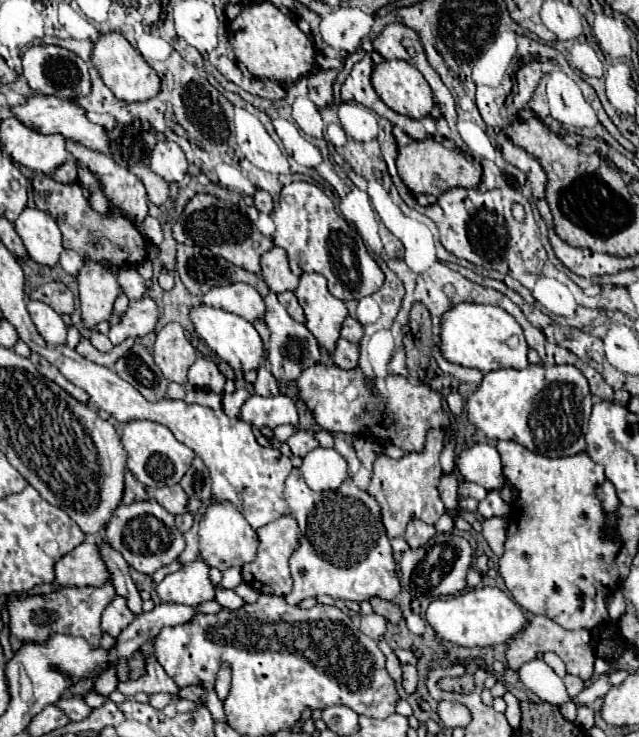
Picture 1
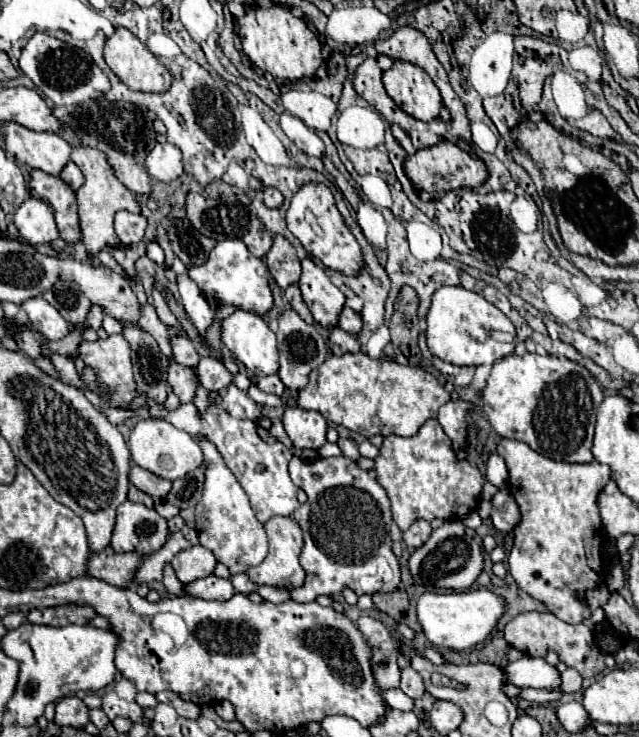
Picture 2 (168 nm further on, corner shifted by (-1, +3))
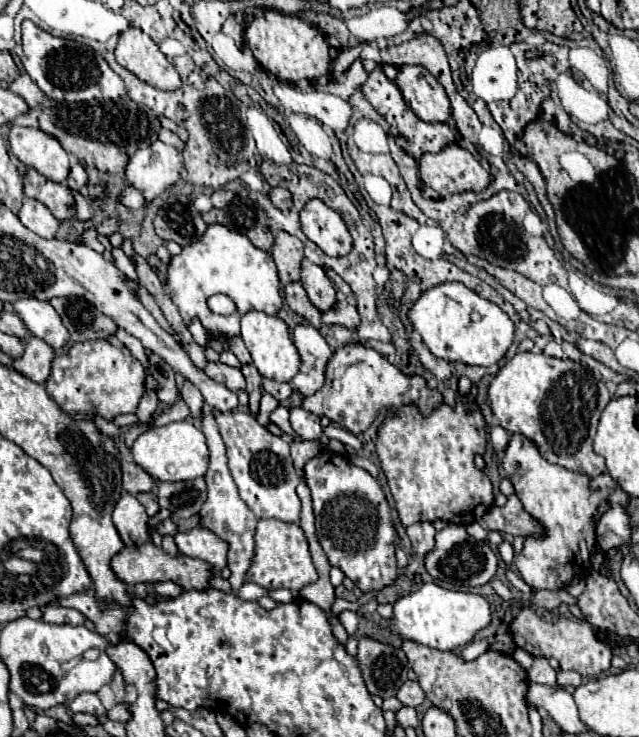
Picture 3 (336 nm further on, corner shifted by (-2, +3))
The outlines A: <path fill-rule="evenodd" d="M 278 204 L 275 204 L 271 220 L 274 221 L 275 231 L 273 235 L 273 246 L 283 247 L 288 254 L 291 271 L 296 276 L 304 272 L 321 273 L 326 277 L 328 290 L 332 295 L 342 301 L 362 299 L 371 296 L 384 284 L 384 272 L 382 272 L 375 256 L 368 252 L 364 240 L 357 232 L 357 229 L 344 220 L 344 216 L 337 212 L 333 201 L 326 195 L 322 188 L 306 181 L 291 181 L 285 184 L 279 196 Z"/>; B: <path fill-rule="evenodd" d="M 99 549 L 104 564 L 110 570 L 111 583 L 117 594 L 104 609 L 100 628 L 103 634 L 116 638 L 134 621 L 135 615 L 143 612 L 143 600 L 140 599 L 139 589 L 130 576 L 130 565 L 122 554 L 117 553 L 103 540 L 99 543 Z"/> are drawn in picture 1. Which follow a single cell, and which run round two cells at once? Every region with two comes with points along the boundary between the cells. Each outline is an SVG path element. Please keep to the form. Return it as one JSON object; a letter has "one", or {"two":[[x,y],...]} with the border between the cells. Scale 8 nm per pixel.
{"A":"one","B":{"two":[[117,595],[121,594],[126,599],[126,606],[135,614]]}}

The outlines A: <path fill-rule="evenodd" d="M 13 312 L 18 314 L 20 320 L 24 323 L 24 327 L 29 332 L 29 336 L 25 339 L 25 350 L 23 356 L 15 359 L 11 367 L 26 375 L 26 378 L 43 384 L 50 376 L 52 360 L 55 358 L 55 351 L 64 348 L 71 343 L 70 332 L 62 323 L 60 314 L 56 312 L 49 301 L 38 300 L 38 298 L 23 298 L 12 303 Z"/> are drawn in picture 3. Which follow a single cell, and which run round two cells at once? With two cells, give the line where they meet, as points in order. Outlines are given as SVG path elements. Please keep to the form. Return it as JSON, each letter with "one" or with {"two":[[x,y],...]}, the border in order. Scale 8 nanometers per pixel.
{"A":{"two":[[29,336],[39,337],[55,350]]}}

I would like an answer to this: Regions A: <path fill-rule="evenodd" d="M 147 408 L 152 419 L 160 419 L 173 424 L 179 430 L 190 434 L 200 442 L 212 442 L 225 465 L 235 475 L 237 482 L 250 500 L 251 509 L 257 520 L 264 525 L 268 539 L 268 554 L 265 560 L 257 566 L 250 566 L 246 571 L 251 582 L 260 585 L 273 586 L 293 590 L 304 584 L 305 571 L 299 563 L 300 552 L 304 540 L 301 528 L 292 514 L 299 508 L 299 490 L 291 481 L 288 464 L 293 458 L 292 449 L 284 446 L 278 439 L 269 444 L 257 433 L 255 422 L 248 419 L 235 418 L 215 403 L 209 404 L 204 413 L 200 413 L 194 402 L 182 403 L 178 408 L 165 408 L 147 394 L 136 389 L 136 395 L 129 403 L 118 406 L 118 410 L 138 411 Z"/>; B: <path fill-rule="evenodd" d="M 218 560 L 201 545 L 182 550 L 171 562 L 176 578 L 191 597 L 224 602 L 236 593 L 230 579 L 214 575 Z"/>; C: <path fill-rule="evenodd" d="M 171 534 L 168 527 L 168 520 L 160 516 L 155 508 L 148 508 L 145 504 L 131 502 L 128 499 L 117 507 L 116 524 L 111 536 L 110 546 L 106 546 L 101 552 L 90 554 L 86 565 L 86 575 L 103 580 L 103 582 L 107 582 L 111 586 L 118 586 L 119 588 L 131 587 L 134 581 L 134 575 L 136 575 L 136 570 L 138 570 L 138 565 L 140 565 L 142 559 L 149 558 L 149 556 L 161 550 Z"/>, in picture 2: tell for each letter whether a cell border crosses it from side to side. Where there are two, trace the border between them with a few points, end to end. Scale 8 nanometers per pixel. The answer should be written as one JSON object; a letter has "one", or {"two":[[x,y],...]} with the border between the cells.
{"A":{"two":[[291,516],[274,515],[263,524]]},"B":{"two":[[213,575],[195,579],[186,587]]},"C":{"two":[[110,547],[120,552],[136,551],[142,558]]}}

